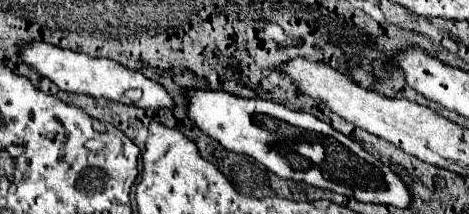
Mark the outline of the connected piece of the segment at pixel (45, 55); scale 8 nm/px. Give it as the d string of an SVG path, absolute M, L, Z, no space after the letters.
M31 43L21 49L19 59L33 69L37 69L41 75L49 77L59 89L69 93L83 93L91 97L105 97L111 101L119 101L125 105L141 107L141 109L173 109L173 97L159 85L157 81L149 81L143 73L127 69L111 59L97 59L89 57L85 53L75 53L69 49L59 49L47 43Z

